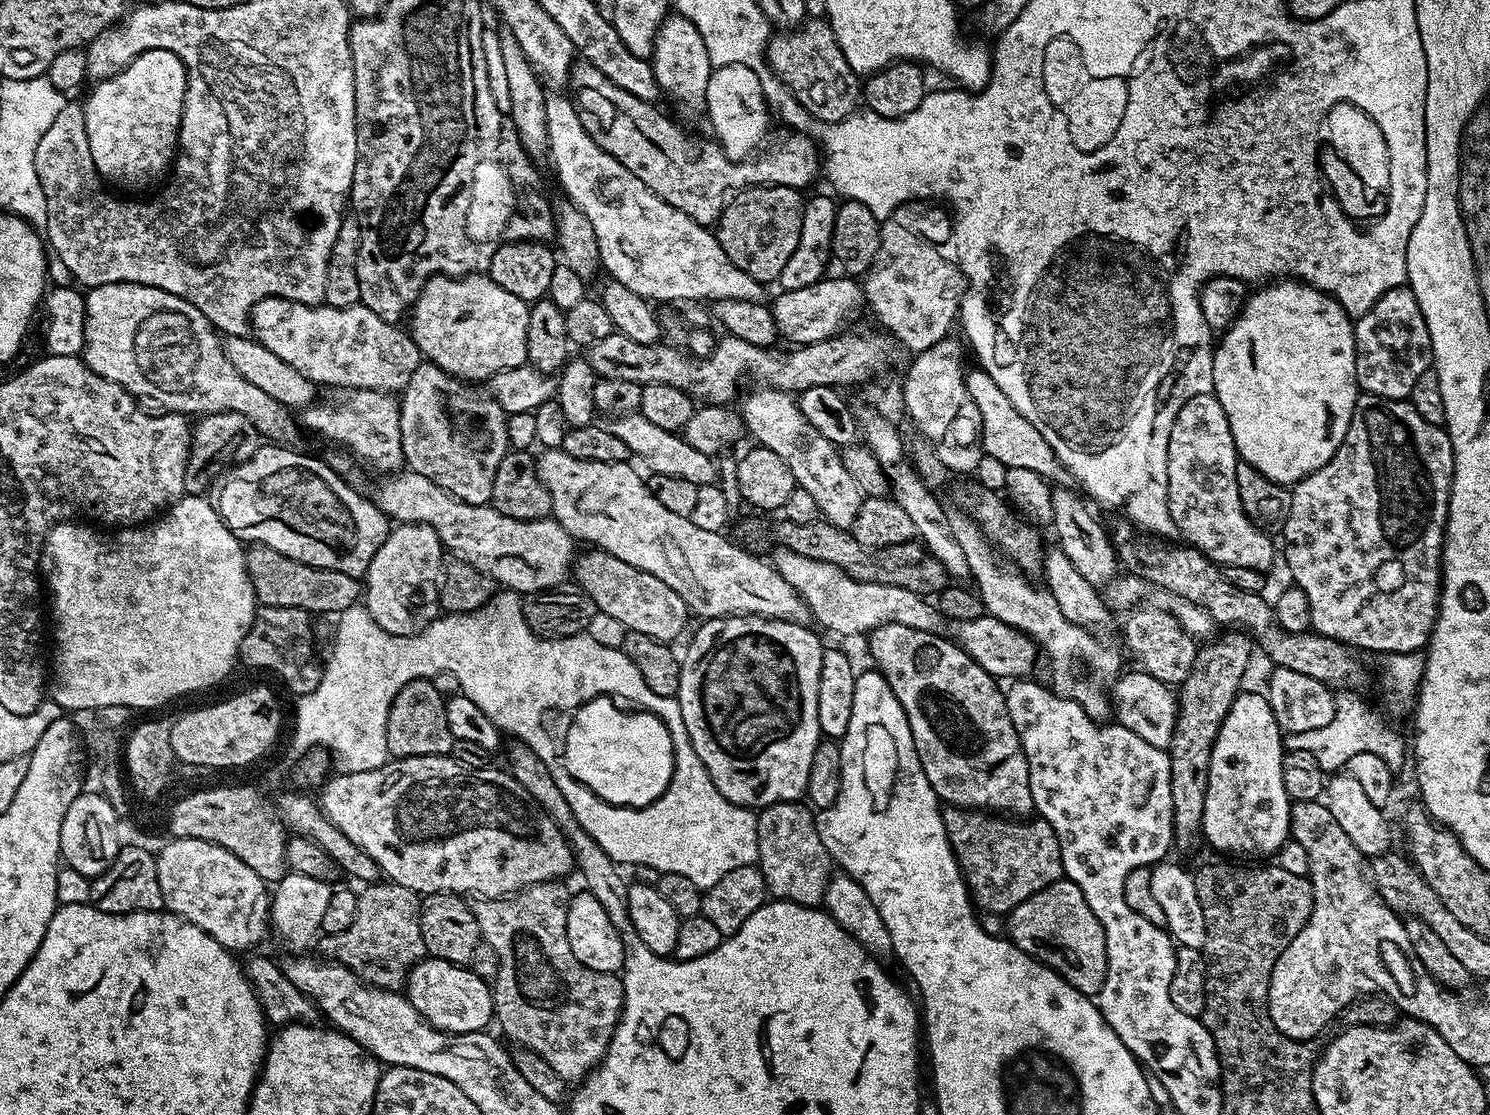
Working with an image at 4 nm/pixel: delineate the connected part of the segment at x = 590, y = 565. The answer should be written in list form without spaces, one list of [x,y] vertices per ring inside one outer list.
[[[584,551],[575,557],[574,580],[576,576],[579,591],[590,597],[598,612],[618,618],[630,632],[650,634],[655,640],[673,642],[683,632],[690,619],[688,607],[662,578],[654,578],[654,574],[646,574],[638,570],[638,566],[630,566],[630,562],[622,562],[622,558],[614,558],[609,552]]]

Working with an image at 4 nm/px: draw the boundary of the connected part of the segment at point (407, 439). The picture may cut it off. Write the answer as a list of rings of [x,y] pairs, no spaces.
[[[422,362],[418,366],[418,370],[414,370],[413,377],[399,397],[400,401],[400,429],[402,430],[402,454],[404,455],[404,463],[409,469],[418,474],[422,474],[426,478],[430,478],[430,482],[434,482],[438,486],[442,486],[442,490],[449,492],[454,498],[458,498],[462,502],[470,502],[471,504],[488,504],[492,499],[492,491],[494,490],[494,474],[498,471],[498,462],[502,462],[504,455],[510,451],[508,444],[508,420],[509,413],[502,410],[502,406],[498,401],[492,399],[491,395],[475,392],[471,383],[465,382],[459,376],[451,376],[449,372],[431,362]]]

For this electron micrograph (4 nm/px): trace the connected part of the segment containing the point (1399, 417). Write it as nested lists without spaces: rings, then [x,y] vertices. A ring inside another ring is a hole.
[[[1367,394],[1357,395],[1354,414],[1350,418],[1350,426],[1346,430],[1346,438],[1342,438],[1342,446],[1338,446],[1334,458],[1330,458],[1330,462],[1326,462],[1326,466],[1314,470],[1306,478],[1299,480],[1292,488],[1290,518],[1286,518],[1286,526],[1282,533],[1282,539],[1284,539],[1282,560],[1284,556],[1285,562],[1288,563],[1288,572],[1292,575],[1291,583],[1295,585],[1295,587],[1300,588],[1302,594],[1306,594],[1306,602],[1310,602],[1310,618],[1312,619],[1311,631],[1317,632],[1319,636],[1334,638],[1338,642],[1347,644],[1348,647],[1353,650],[1361,650],[1360,648],[1365,648],[1368,652],[1380,652],[1379,654],[1387,654],[1390,652],[1420,652],[1421,649],[1427,645],[1429,638],[1432,637],[1432,628],[1436,625],[1436,611],[1440,609],[1440,555],[1444,549],[1444,527],[1448,524],[1448,503],[1450,502],[1453,474],[1454,454],[1452,453],[1452,443],[1450,442],[1447,431],[1445,431],[1441,425],[1426,422],[1426,418],[1422,418],[1422,414],[1418,414],[1418,410],[1414,410],[1414,406],[1408,400],[1391,400],[1390,398],[1369,396]]]

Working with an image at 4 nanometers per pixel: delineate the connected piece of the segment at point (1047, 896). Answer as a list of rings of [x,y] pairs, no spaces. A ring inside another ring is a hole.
[[[1067,878],[1055,880],[1050,886],[1038,890],[1038,894],[1030,894],[1026,902],[1014,906],[1007,913],[1006,920],[1007,939],[1018,946],[1018,950],[1053,968],[1082,995],[1099,997],[1108,969],[1106,934],[1102,930],[1102,922],[1098,922],[1094,910],[1090,910],[1086,894],[1078,890],[1076,883]]]

